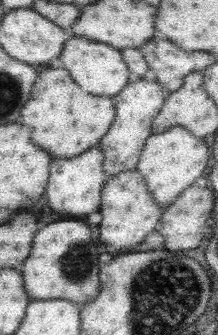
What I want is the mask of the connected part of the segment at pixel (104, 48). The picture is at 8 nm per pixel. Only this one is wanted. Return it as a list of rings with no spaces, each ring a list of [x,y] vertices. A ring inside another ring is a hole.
[[[72,36],[69,38],[58,57],[58,66],[68,71],[73,81],[91,95],[107,95],[113,97],[118,94],[129,82],[130,73],[122,56],[122,50],[99,43],[84,37]]]

